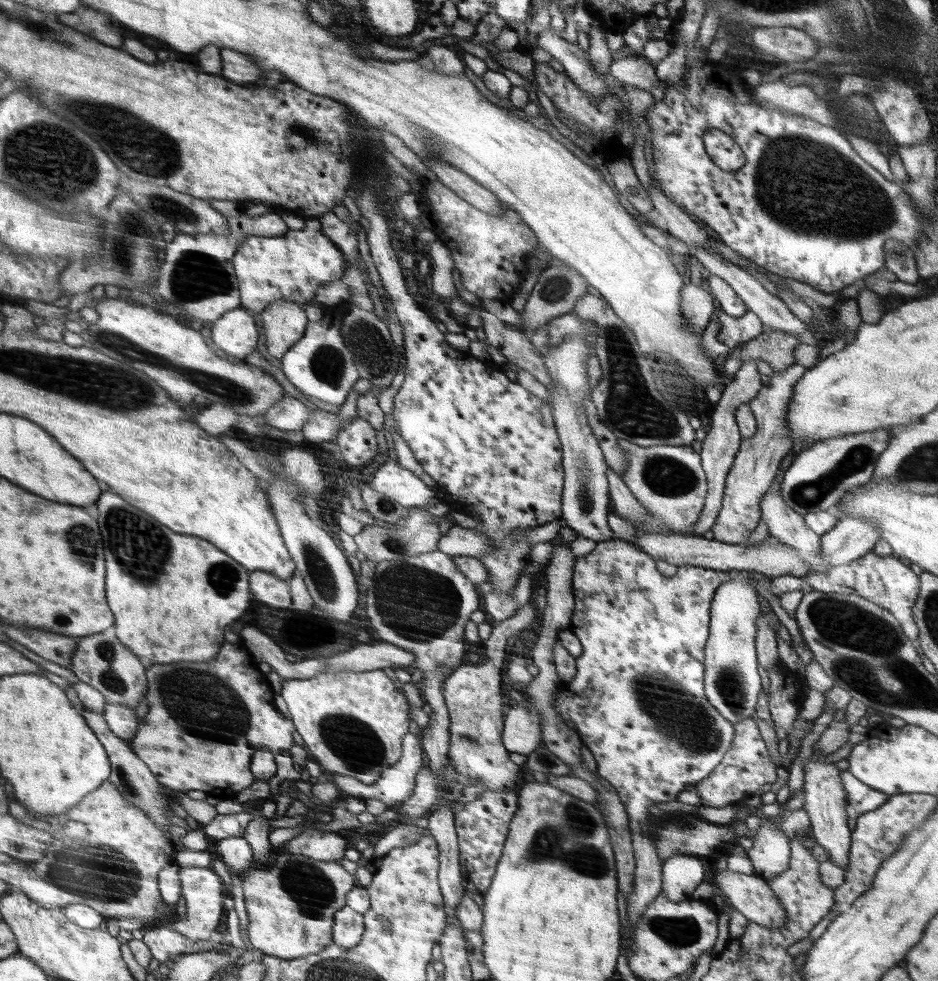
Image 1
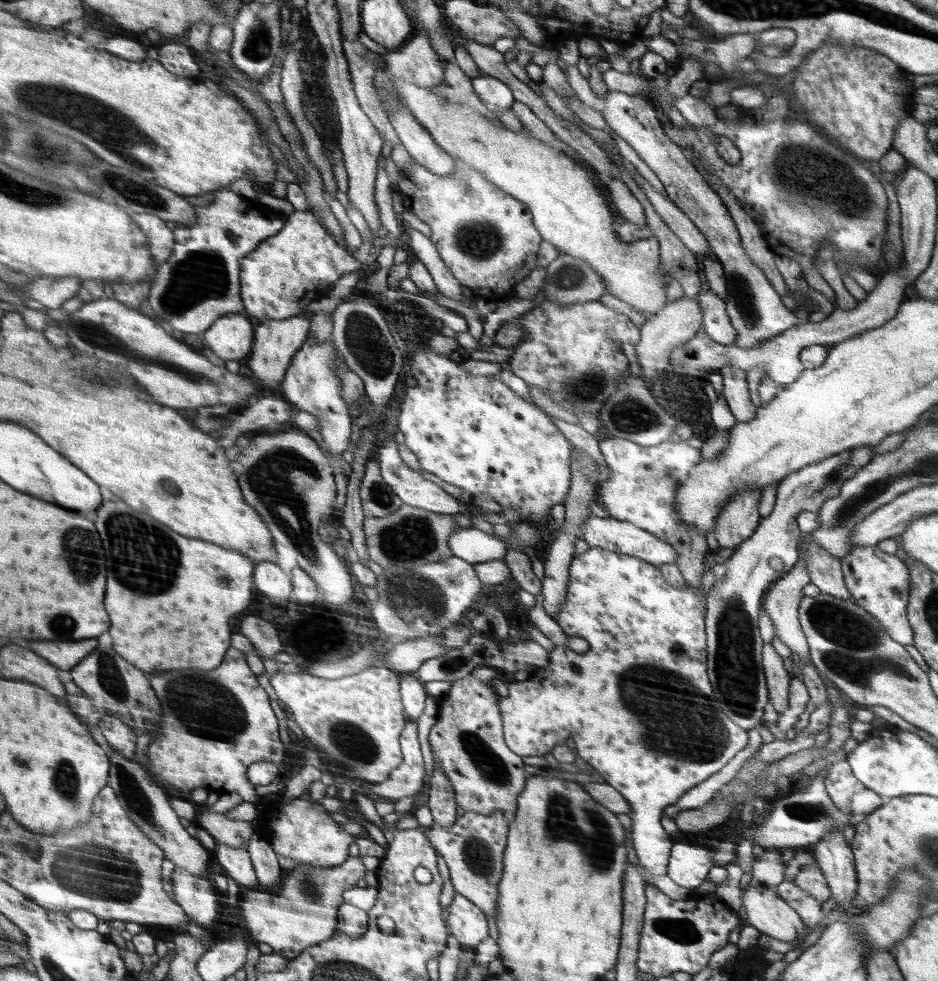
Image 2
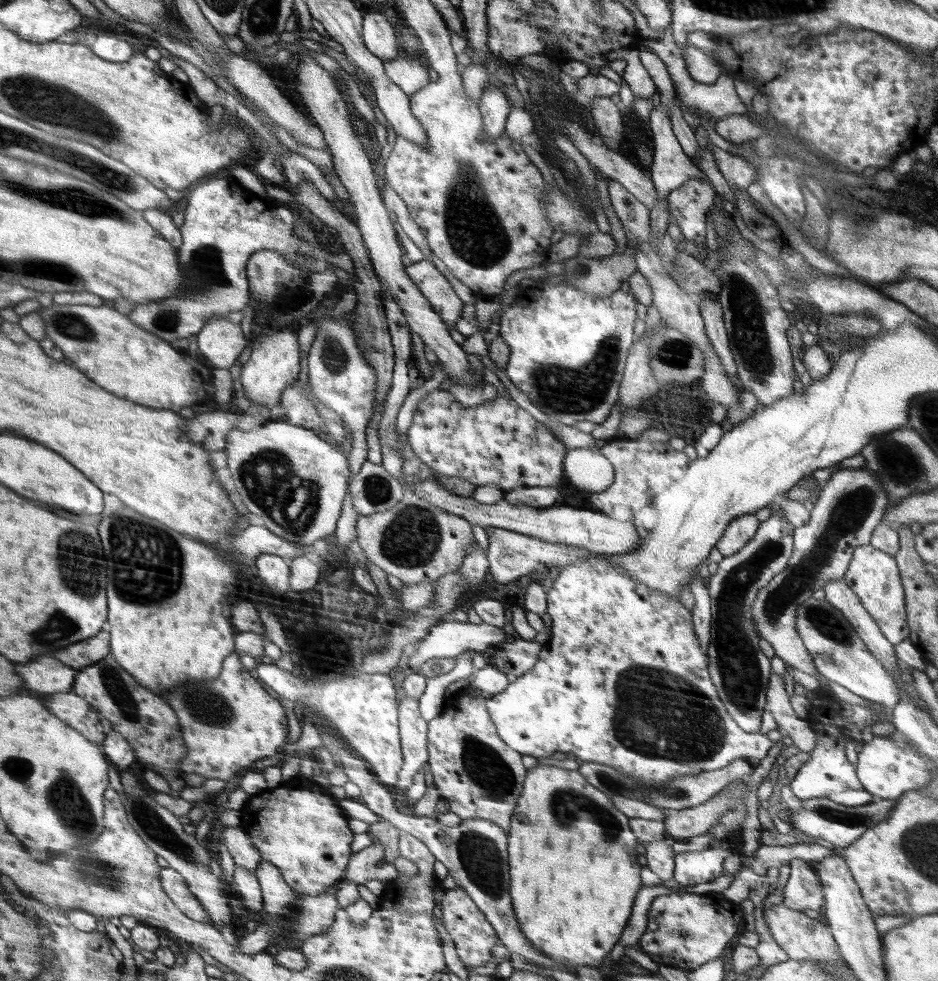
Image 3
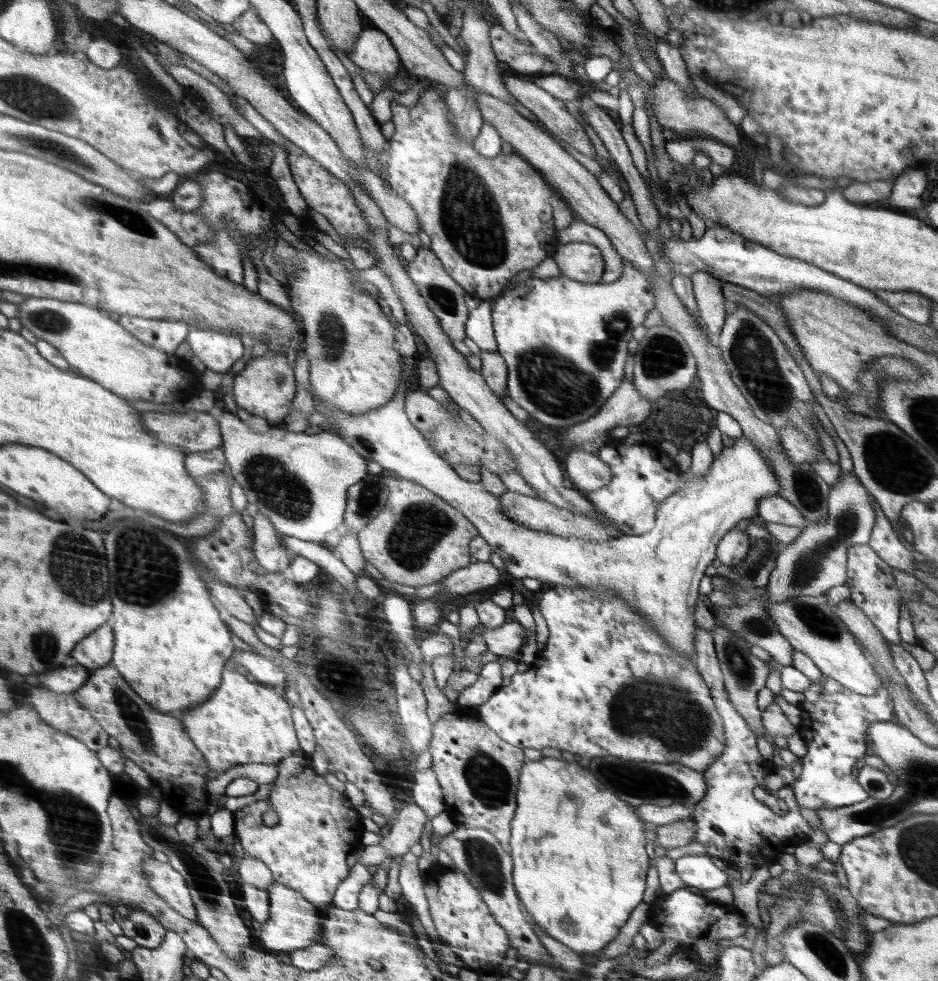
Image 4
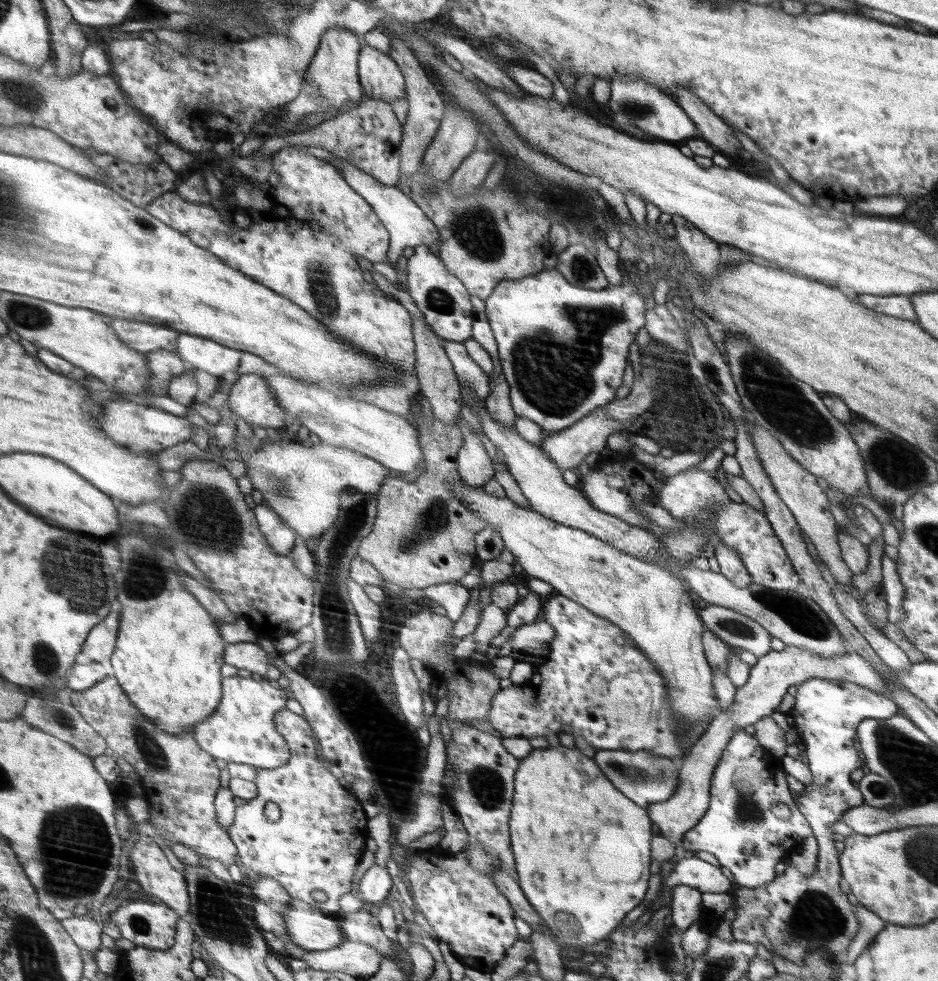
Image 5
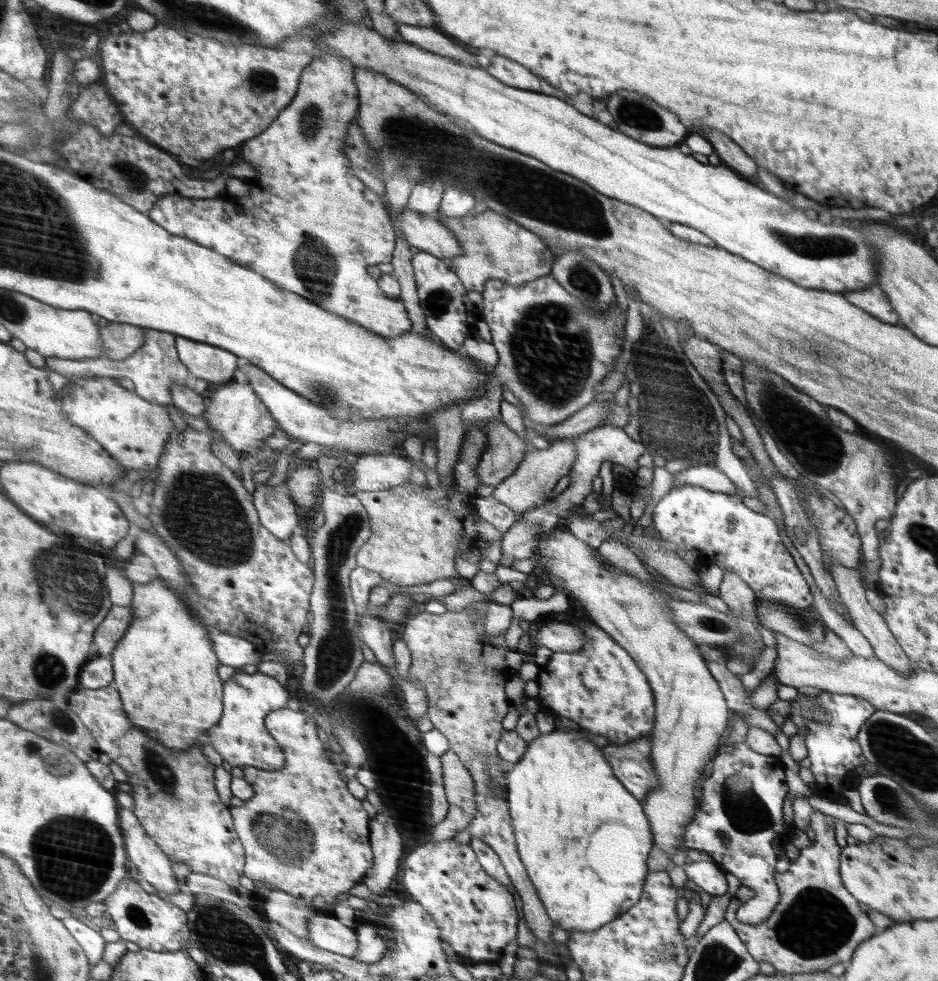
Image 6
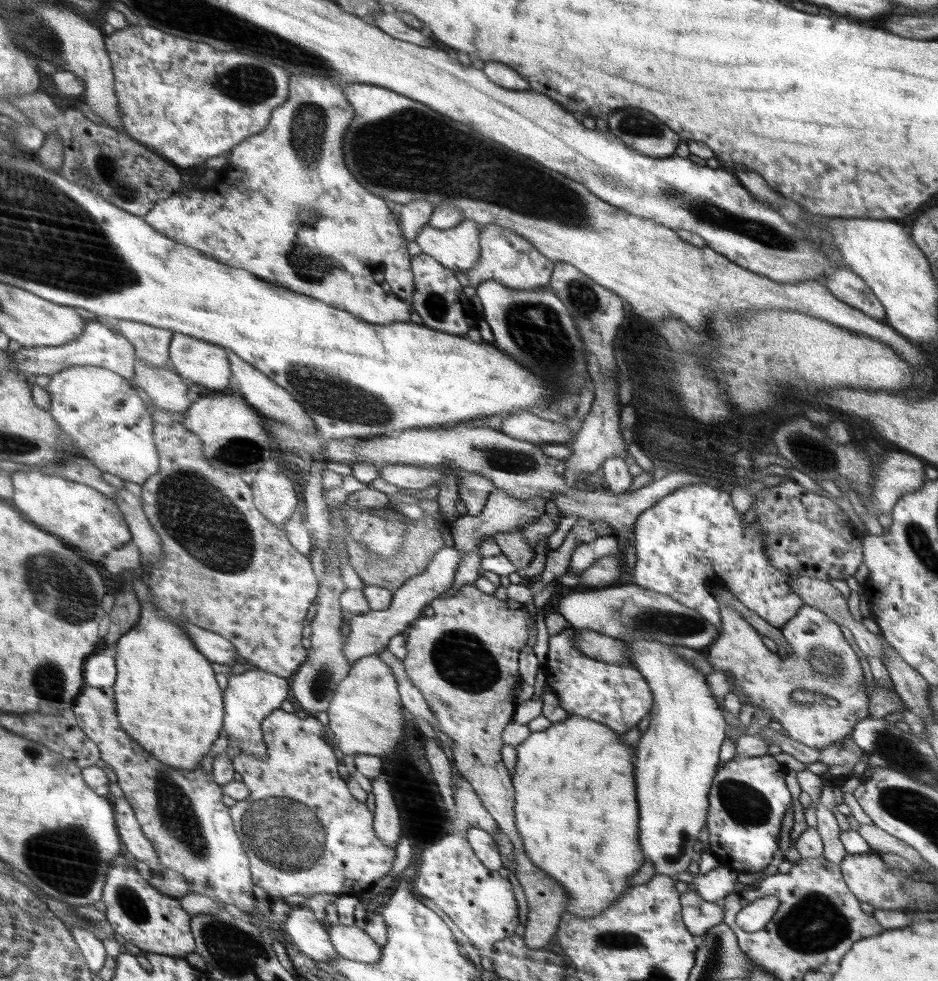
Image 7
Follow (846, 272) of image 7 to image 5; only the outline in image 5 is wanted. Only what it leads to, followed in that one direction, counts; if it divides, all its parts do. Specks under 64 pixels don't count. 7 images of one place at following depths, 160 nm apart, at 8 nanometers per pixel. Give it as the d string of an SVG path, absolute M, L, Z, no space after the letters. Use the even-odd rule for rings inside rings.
M859 294L856 300L864 305L864 307L872 309L872 311L880 315L884 314L900 319L910 319L911 321L918 319L908 295L878 296L874 294Z

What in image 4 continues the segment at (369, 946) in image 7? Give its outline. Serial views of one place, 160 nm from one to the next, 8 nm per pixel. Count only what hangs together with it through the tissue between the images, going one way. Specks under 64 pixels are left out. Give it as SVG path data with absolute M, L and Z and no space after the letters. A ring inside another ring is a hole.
M273 880L273 885L267 893L269 894L269 919L260 928L259 948L270 948L270 951L284 950L289 954L321 940L323 926L320 926L318 910L312 906L309 900L302 898L301 892Z

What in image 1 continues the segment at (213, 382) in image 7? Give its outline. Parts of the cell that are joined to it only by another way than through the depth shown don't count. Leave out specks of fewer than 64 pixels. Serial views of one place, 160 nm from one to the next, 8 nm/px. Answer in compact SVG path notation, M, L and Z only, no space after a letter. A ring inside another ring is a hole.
M240 308L226 312L212 323L211 340L224 354L244 358L258 346L258 326L247 310Z

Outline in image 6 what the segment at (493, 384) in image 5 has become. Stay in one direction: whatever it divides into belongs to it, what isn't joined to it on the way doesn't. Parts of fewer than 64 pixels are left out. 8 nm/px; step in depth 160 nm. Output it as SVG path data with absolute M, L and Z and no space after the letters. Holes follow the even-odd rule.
M500 415L486 422L486 435L487 448L482 453L476 474L480 484L495 487L519 467L528 447Z

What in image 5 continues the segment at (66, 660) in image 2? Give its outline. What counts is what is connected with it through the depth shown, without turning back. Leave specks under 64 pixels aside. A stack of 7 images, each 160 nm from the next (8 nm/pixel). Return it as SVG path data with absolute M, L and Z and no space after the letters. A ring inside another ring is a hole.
M109 612L109 615L89 632L89 638L83 647L84 661L102 662L111 658L117 646L119 615L117 612Z

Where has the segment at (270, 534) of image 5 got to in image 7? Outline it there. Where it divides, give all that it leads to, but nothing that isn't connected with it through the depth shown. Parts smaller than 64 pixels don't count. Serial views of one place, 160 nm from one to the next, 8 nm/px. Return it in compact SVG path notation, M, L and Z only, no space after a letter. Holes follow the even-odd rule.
M260 469L253 476L254 500L257 508L270 520L270 524L282 528L288 517L294 514L298 504L292 481L280 471L268 472Z

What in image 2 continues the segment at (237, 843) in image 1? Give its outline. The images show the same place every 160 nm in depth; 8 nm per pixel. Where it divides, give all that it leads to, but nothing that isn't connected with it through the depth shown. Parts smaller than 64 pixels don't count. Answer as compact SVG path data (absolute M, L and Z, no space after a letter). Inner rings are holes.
M218 844L215 850L215 862L224 874L233 878L242 889L257 887L257 876L246 848L234 848L227 844Z

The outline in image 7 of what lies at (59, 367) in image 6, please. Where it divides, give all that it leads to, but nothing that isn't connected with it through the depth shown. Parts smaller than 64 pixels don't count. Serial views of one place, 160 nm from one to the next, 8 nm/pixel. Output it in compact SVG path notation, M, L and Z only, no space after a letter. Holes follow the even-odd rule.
M120 319L114 321L113 327L121 331L130 344L133 344L138 360L155 367L172 370L169 344L173 337L173 330Z

